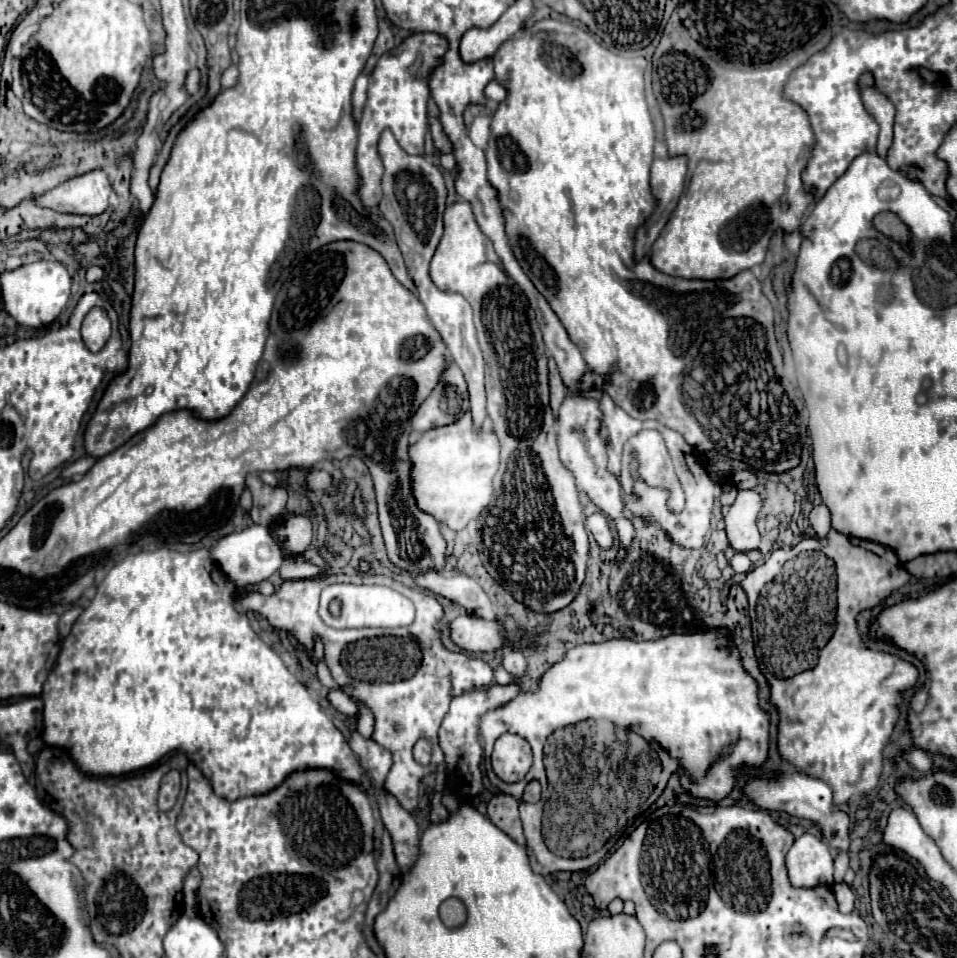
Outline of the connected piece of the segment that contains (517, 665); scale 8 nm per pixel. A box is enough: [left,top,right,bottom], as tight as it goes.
[501,646,527,680]

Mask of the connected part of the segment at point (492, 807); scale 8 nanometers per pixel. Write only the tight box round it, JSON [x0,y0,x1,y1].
[487,794,525,846]

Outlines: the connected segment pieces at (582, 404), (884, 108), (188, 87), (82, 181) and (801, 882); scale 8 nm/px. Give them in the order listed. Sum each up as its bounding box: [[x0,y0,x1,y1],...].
[[557,394,633,562],[869,98,895,156],[185,66,201,96],[35,170,111,214],[787,836,833,888]]

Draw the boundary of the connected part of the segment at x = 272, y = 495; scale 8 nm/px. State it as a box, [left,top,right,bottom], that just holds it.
[247,474,287,526]

